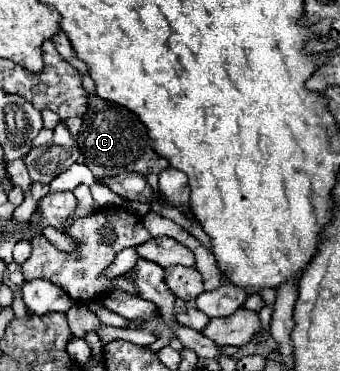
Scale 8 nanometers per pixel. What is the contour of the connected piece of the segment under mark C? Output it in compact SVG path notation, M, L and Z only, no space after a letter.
M89 94L89 110L83 116L83 126L77 138L83 164L89 166L89 170L95 174L97 184L103 184L103 178L107 176L119 176L119 174L159 174L161 170L169 168L169 162L159 156L147 140L147 128L139 120L137 114L129 112L127 108L101 100L95 94Z

